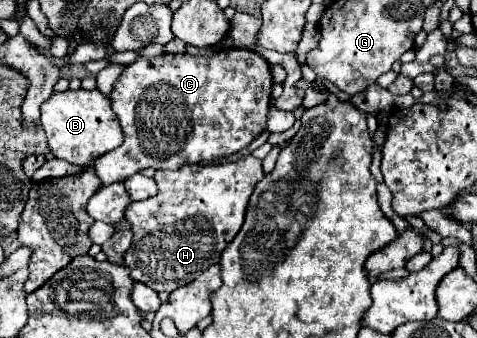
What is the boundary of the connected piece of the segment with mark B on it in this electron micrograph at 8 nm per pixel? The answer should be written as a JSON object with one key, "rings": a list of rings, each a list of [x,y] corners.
{"rings":[[[65,90],[55,92],[41,104],[41,124],[47,134],[51,154],[77,166],[87,166],[95,158],[123,144],[123,132],[109,96],[99,90]]]}

